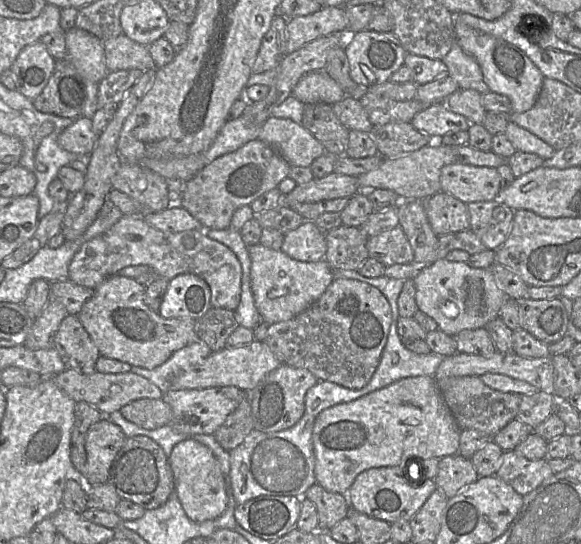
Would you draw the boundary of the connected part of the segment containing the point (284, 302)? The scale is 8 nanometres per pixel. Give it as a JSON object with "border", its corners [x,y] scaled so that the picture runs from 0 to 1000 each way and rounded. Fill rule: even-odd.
{"border":[[[448,447],[427,452],[427,463],[432,533],[449,594],[468,597],[504,586],[546,553],[575,513],[575,496],[559,474],[546,482],[520,482],[499,474],[485,460],[470,460]]]}

